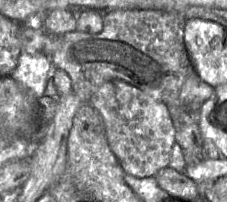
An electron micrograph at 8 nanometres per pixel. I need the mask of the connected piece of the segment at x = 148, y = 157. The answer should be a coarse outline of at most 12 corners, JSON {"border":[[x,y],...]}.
{"border":[[119,79],[89,103],[125,174],[168,167],[166,104]]}

